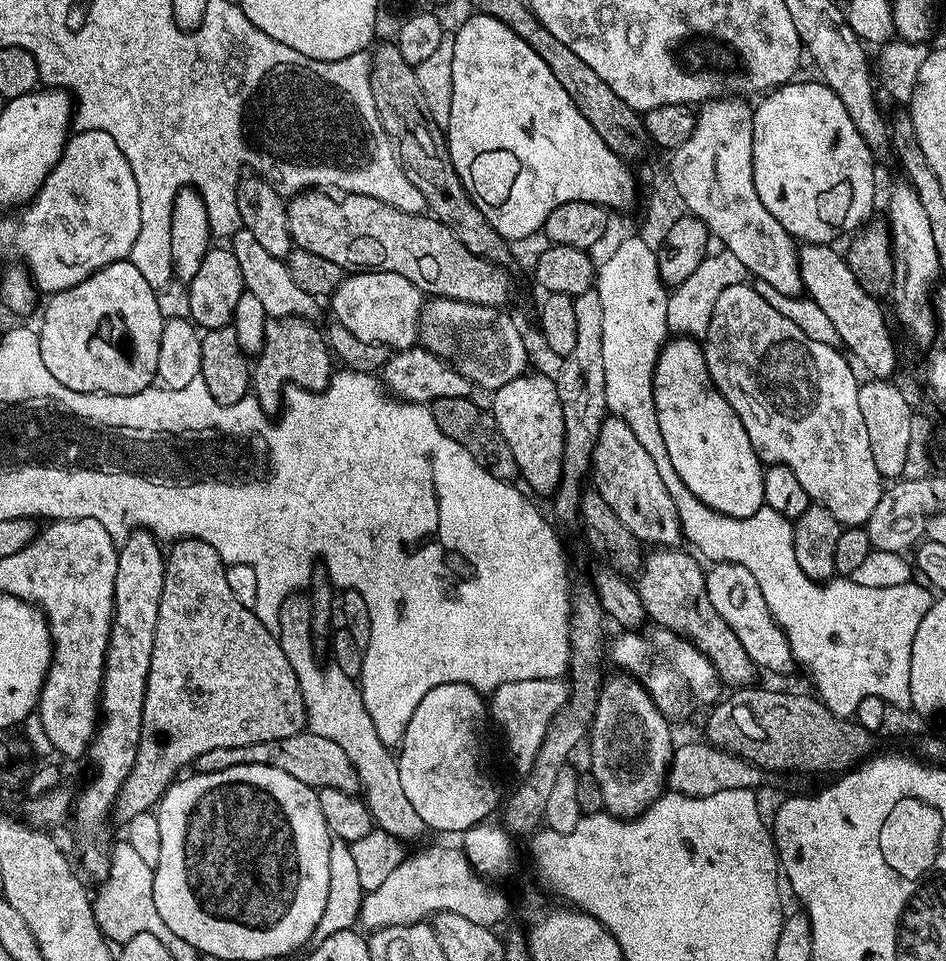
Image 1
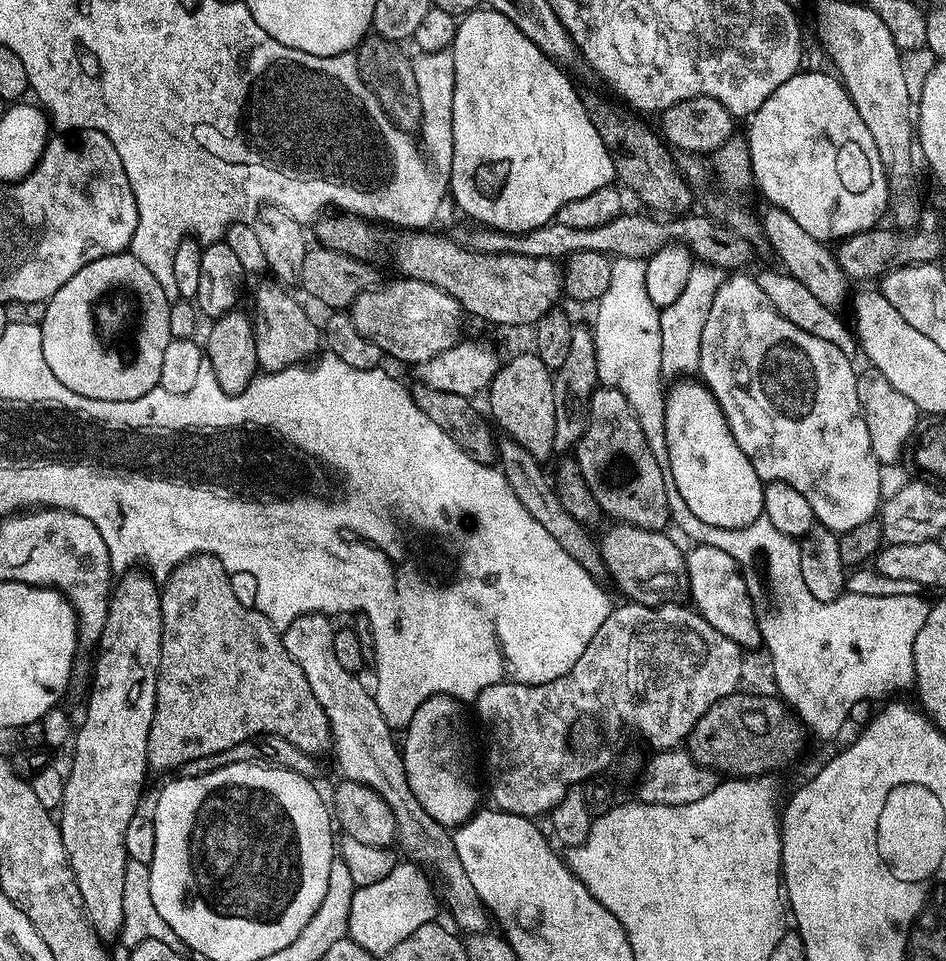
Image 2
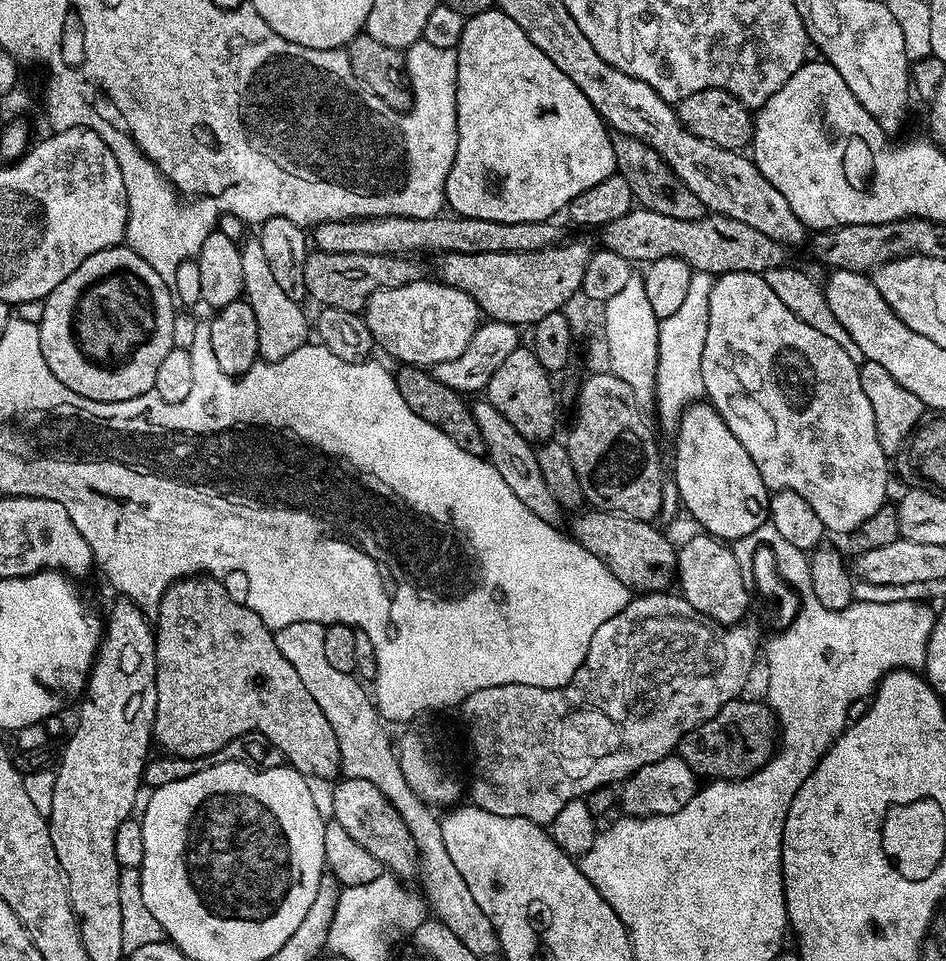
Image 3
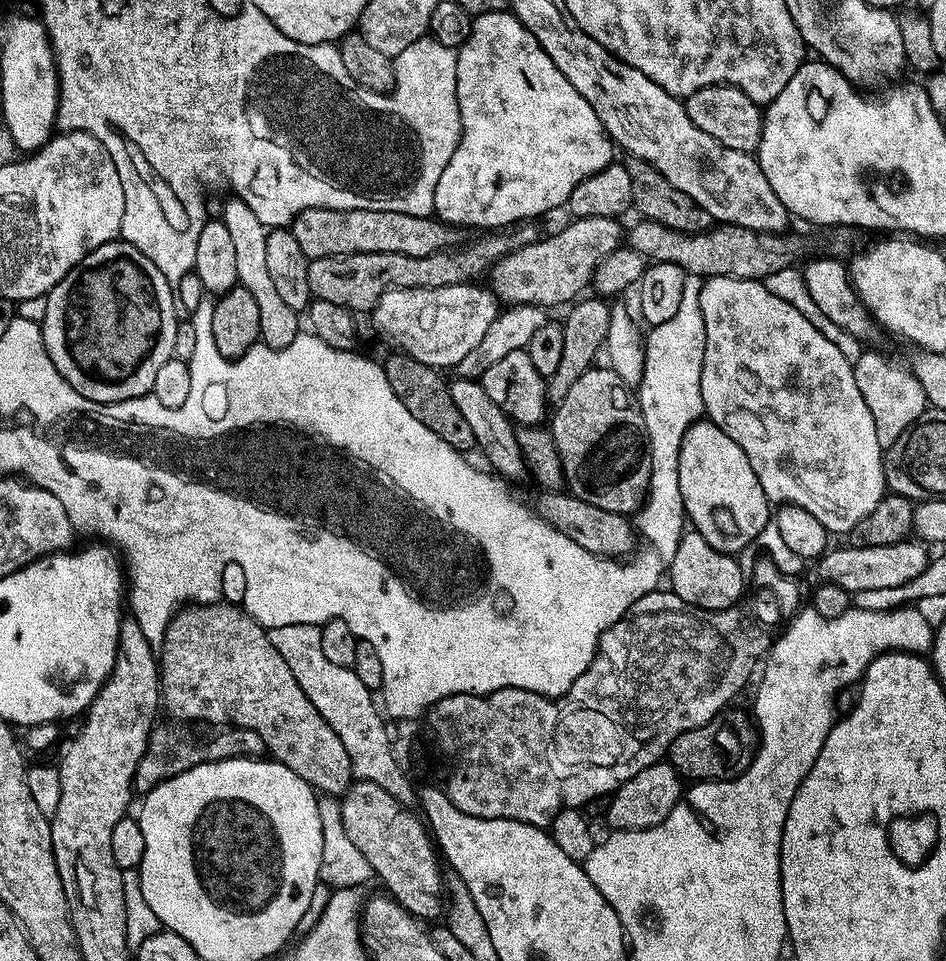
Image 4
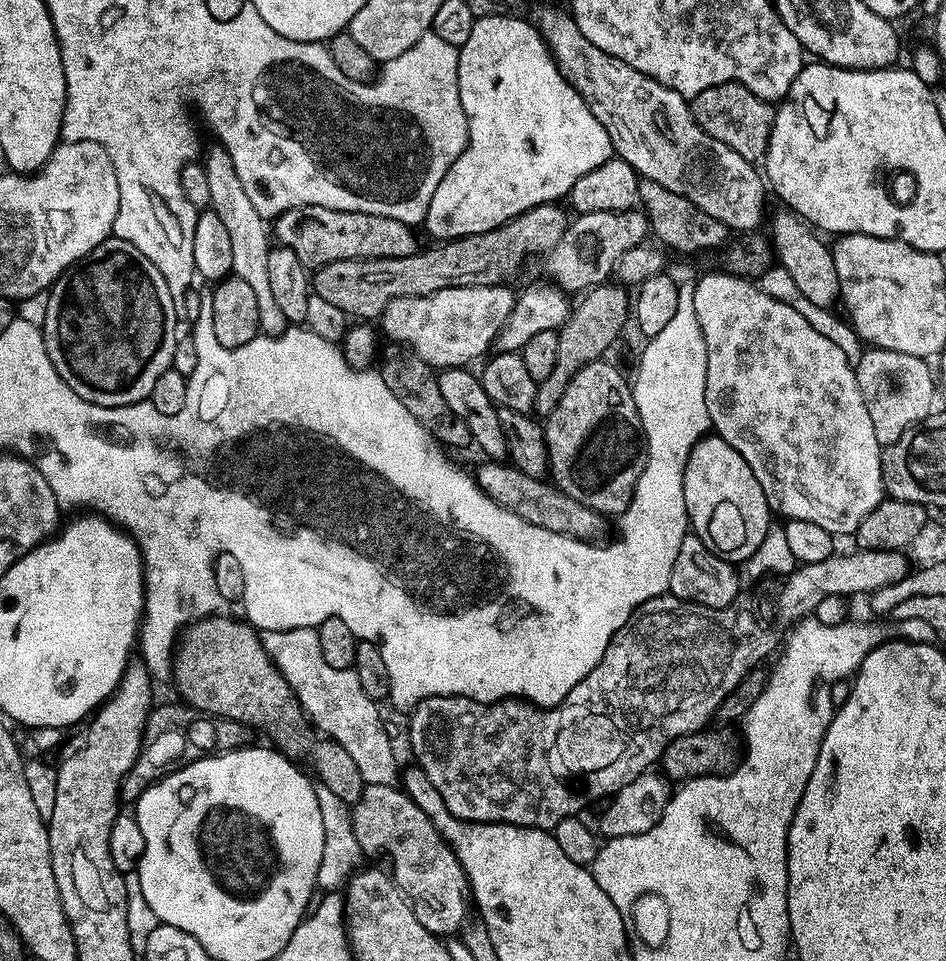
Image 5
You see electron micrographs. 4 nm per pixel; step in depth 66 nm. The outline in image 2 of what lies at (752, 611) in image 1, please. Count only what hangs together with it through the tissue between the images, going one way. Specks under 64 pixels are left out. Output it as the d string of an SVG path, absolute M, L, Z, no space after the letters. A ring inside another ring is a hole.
M697 544L686 552L686 581L692 591L691 603L695 611L714 630L739 644L741 649L756 650L762 644L762 628L759 623L756 625L756 608L752 605L752 596L740 568L738 561L726 554L726 550L714 546Z

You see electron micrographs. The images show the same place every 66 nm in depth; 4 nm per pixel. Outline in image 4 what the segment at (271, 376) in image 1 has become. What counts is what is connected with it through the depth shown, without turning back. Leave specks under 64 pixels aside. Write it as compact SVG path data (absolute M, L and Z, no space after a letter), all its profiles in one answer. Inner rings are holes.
M232 198L228 202L232 208L229 208L226 203L223 205L222 219L226 230L230 230L230 238L234 242L234 259L238 261L239 287L250 290L254 302L258 302L260 340L268 348L290 346L290 342L294 342L294 338L301 335L302 320L296 310L286 306L285 300L281 299L270 278L269 268L266 266L266 240L269 229L262 222L258 222L254 210L244 212L244 208L240 208L240 200Z

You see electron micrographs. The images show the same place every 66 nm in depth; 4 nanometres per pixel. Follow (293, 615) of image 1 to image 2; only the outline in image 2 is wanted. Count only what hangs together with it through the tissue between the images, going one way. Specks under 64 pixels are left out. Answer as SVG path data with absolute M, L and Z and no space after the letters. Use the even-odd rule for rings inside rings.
M311 612L309 615L298 616L290 626L283 629L281 640L287 653L306 675L306 682L328 720L329 735L333 747L336 746L336 760L342 772L340 774L380 796L393 815L395 843L400 844L399 851L404 851L409 861L442 876L444 888L448 891L448 904L452 907L452 916L458 927L465 928L468 934L483 933L489 927L489 917L478 907L470 878L466 878L466 870L462 870L462 862L458 862L452 832L434 822L434 818L422 810L418 798L414 798L410 782L406 782L403 755L397 743L396 746L394 744L392 729L382 718L375 697L369 689L366 690L355 673L341 668L336 659L333 648L336 630L332 624L333 621L323 613Z

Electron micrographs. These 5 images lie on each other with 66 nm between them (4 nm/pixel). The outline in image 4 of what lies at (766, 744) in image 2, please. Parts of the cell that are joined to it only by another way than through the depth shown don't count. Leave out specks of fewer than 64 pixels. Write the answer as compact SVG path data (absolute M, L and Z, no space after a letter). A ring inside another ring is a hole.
M724 709L710 723L680 734L671 743L667 759L680 775L694 782L734 780L749 768L758 747L758 730L749 713L734 709Z

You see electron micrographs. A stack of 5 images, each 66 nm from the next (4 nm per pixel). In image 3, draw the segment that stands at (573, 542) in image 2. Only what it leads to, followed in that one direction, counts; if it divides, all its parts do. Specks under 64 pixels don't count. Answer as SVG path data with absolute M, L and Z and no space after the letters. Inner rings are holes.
M480 398L476 404L474 402L471 410L478 424L478 430L482 433L487 459L505 479L506 486L510 487L518 500L536 517L548 523L557 523L557 519L562 514L562 507L552 496L544 481L533 443L519 434L518 430L514 429L514 426L487 399Z

